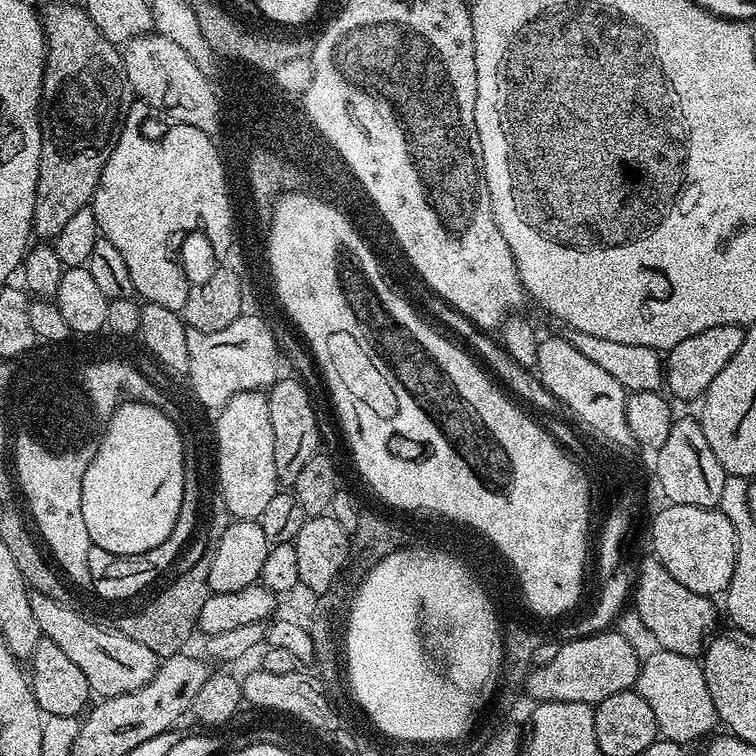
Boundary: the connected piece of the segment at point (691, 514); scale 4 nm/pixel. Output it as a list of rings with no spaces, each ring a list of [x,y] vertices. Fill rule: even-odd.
[[[671,502],[663,505],[665,508],[652,520],[652,548],[655,559],[659,560],[661,566],[686,590],[697,592],[709,598],[727,593],[728,583],[734,574],[734,562],[736,561],[736,535],[734,526],[726,514],[720,512],[719,507],[699,508],[698,506],[686,506],[685,504],[674,504]]]

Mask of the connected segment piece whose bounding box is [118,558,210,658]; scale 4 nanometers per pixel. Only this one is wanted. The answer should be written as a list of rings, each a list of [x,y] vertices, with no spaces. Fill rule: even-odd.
[[[202,558],[197,564],[192,564],[177,580],[161,587],[160,600],[151,597],[141,612],[133,616],[124,616],[118,624],[119,631],[125,632],[134,642],[142,642],[142,646],[150,646],[154,654],[161,658],[172,656],[185,647],[184,643],[197,631],[202,606],[206,606],[206,598],[210,594],[208,579],[210,578],[210,559]]]

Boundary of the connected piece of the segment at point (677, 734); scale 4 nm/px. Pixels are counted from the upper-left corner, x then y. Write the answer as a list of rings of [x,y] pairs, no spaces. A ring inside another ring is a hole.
[[[663,650],[655,651],[643,657],[634,690],[646,698],[650,710],[654,710],[657,733],[663,739],[688,746],[691,740],[699,736],[707,737],[713,731],[711,728],[718,724],[714,702],[706,690],[704,669],[699,659]]]

